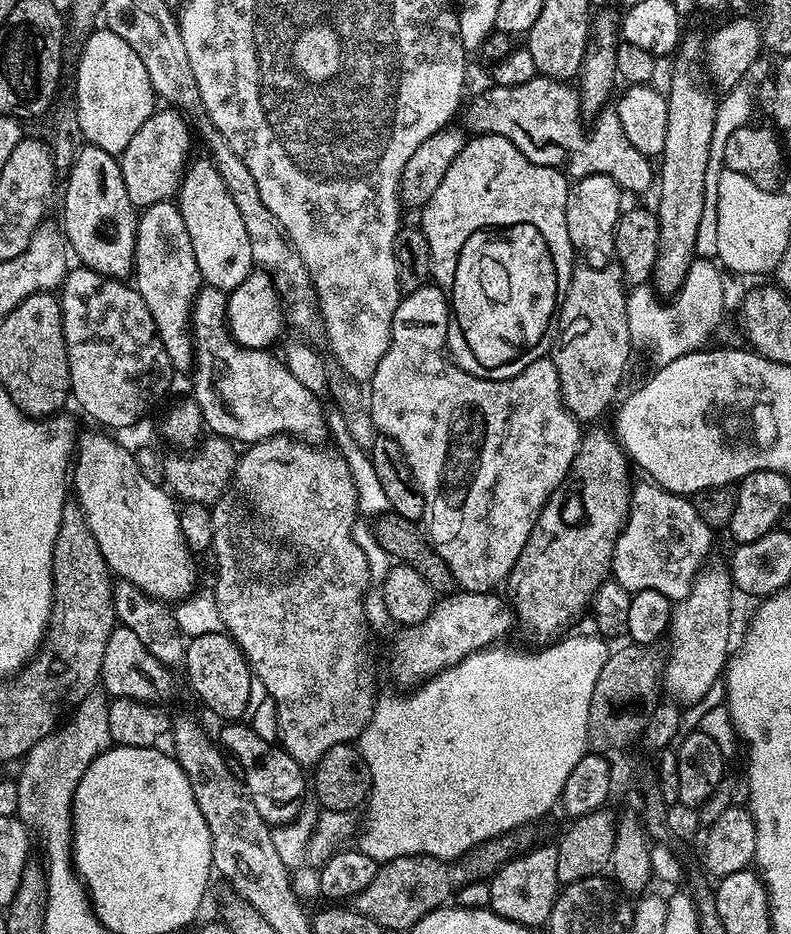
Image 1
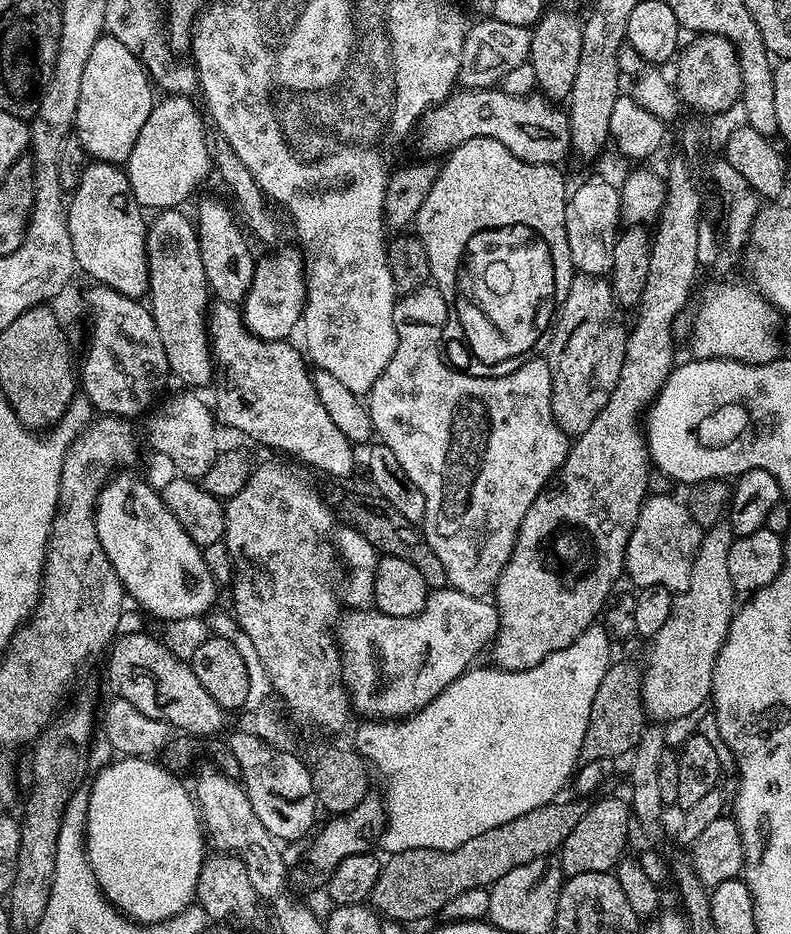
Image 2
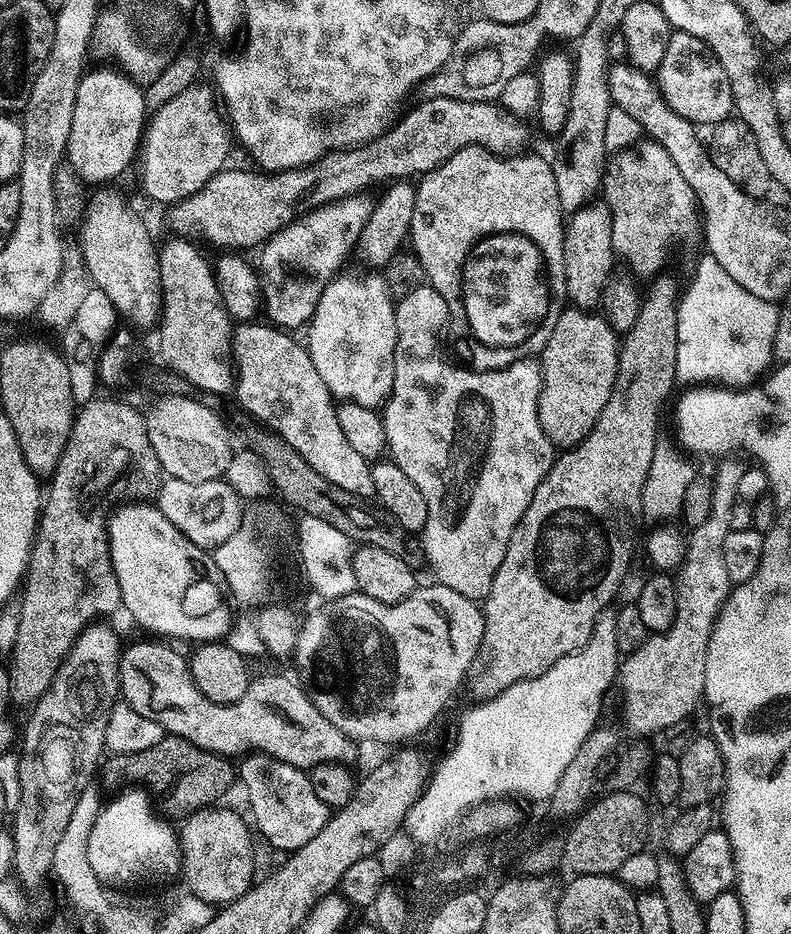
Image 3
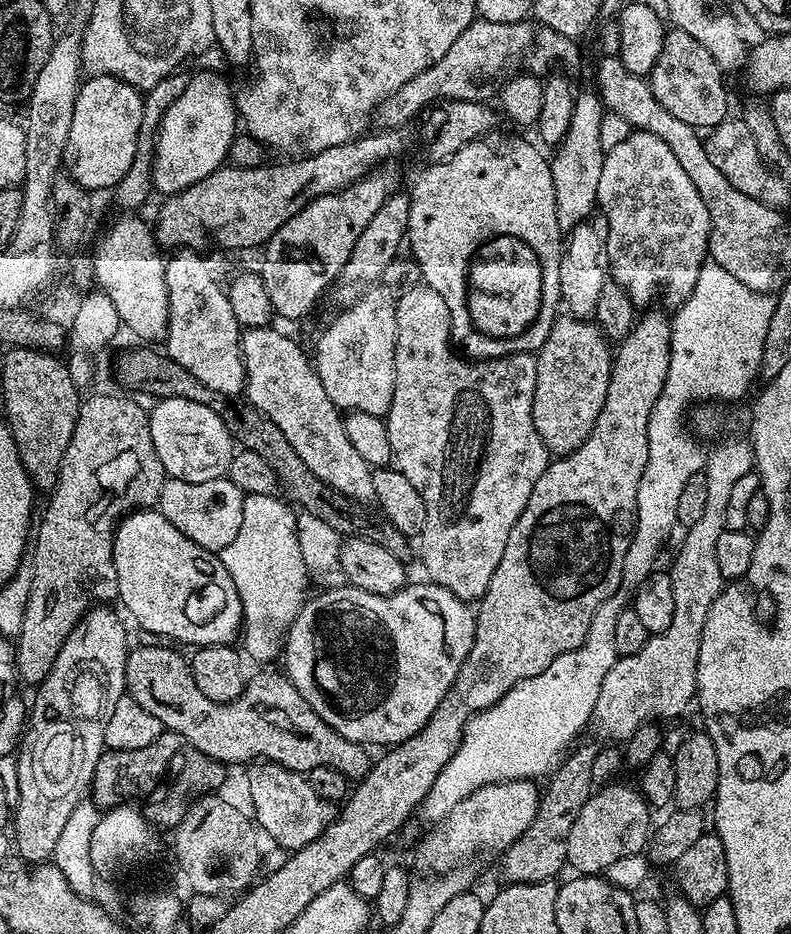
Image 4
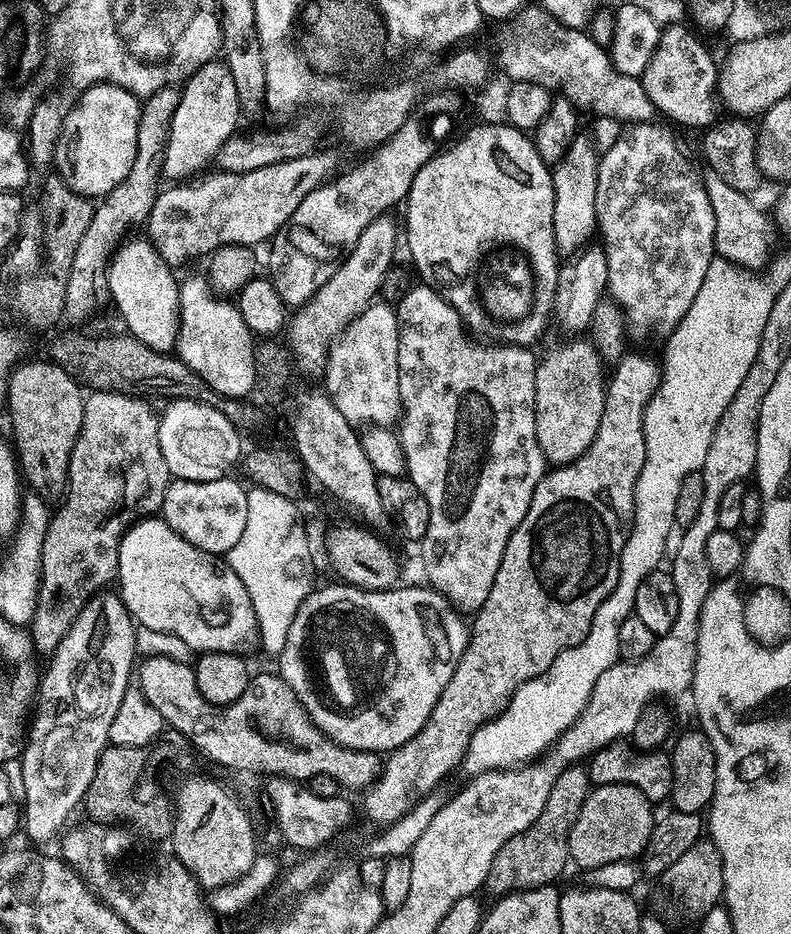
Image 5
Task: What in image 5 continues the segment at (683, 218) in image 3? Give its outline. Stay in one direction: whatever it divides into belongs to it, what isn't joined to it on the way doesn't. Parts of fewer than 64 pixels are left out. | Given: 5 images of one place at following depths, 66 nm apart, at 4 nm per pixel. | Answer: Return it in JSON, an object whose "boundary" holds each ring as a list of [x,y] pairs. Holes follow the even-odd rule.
{"boundary":[[[636,122],[625,127],[618,142],[600,156],[596,226],[606,254],[606,292],[623,309],[627,335],[636,340],[663,341],[690,310],[690,302],[698,295],[702,278],[706,278],[706,270],[716,256],[716,243],[714,210],[706,194],[704,176],[696,173],[695,166],[680,149],[673,129],[652,123]]]}

